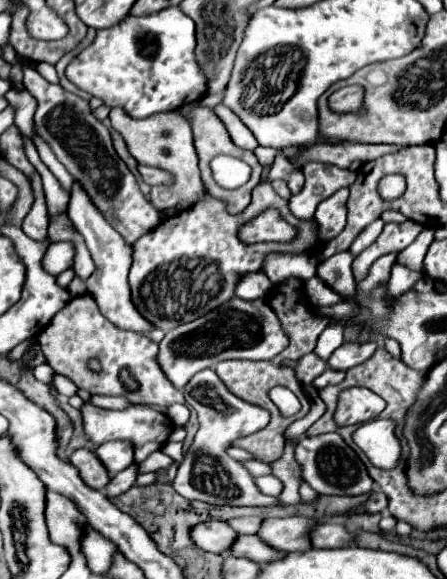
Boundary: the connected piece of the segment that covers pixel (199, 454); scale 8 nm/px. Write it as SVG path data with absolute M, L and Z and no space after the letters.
M203 370L199 374L195 374L187 388L183 388L185 392L185 400L187 404L197 412L199 416L199 430L191 442L191 446L187 448L185 452L185 460L183 464L179 466L177 470L177 476L175 480L171 482L171 486L175 488L175 492L179 492L183 498L187 500L203 500L207 504L229 504L229 506L271 506L271 504L277 504L275 498L271 496L265 496L259 492L259 488L255 486L255 480L253 476L249 474L249 470L241 464L241 462L235 462L229 454L227 454L227 448L233 446L233 440L237 438L243 438L243 436L249 436L253 434L255 430L263 430L269 420L271 420L271 414L261 408L261 406L255 406L255 404L247 404L245 400L241 400L239 396L235 396L233 392L227 390L227 386L219 380L219 376L213 372L213 370Z

